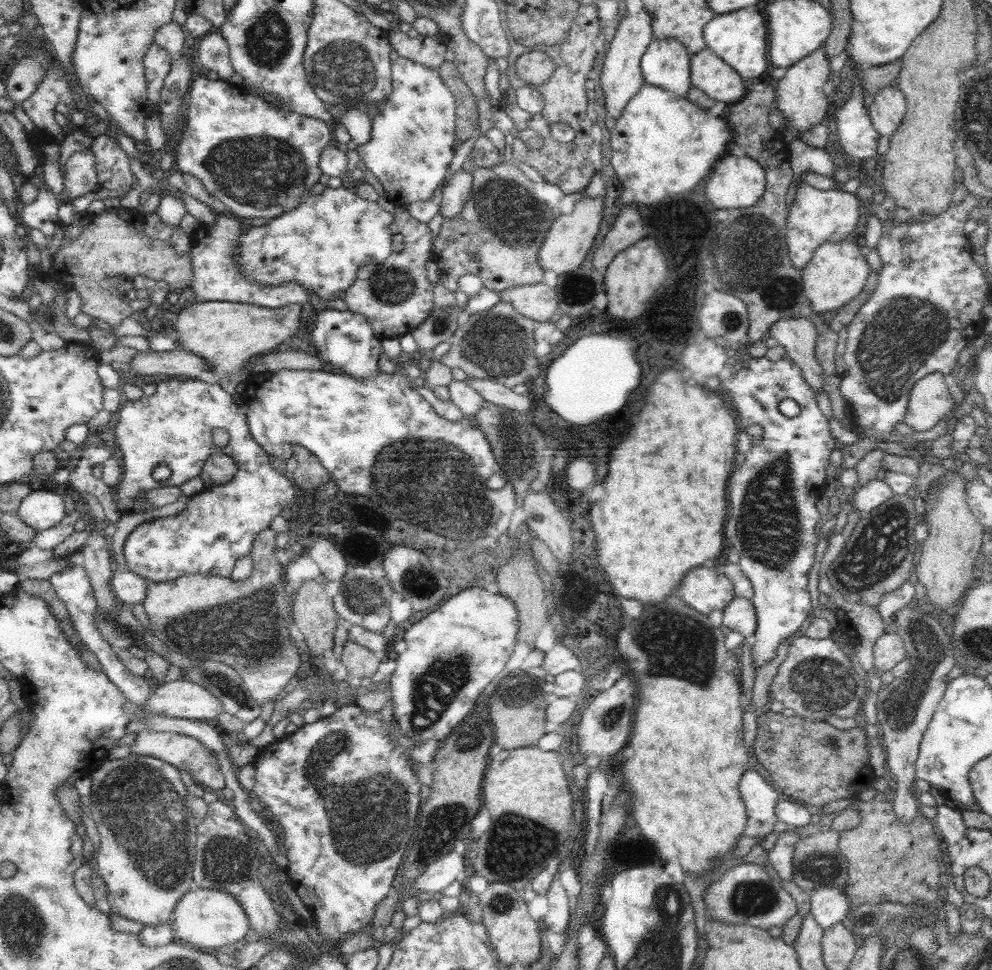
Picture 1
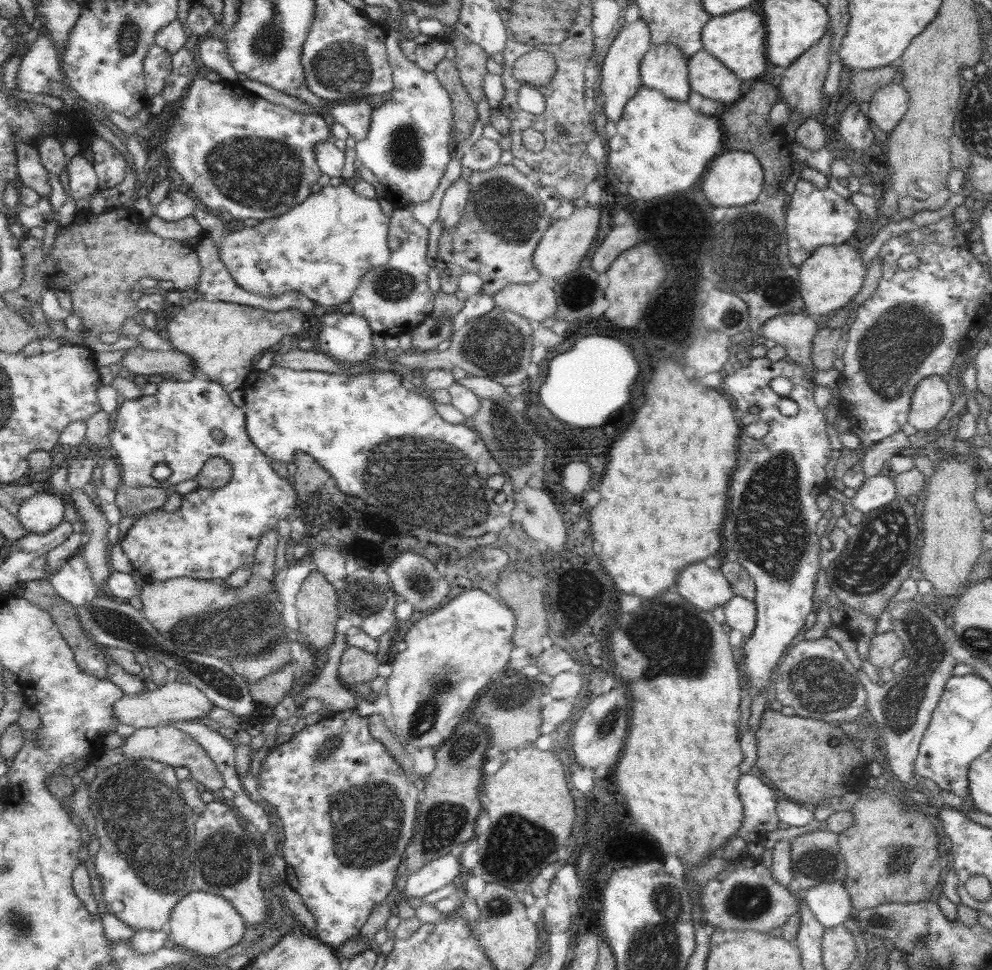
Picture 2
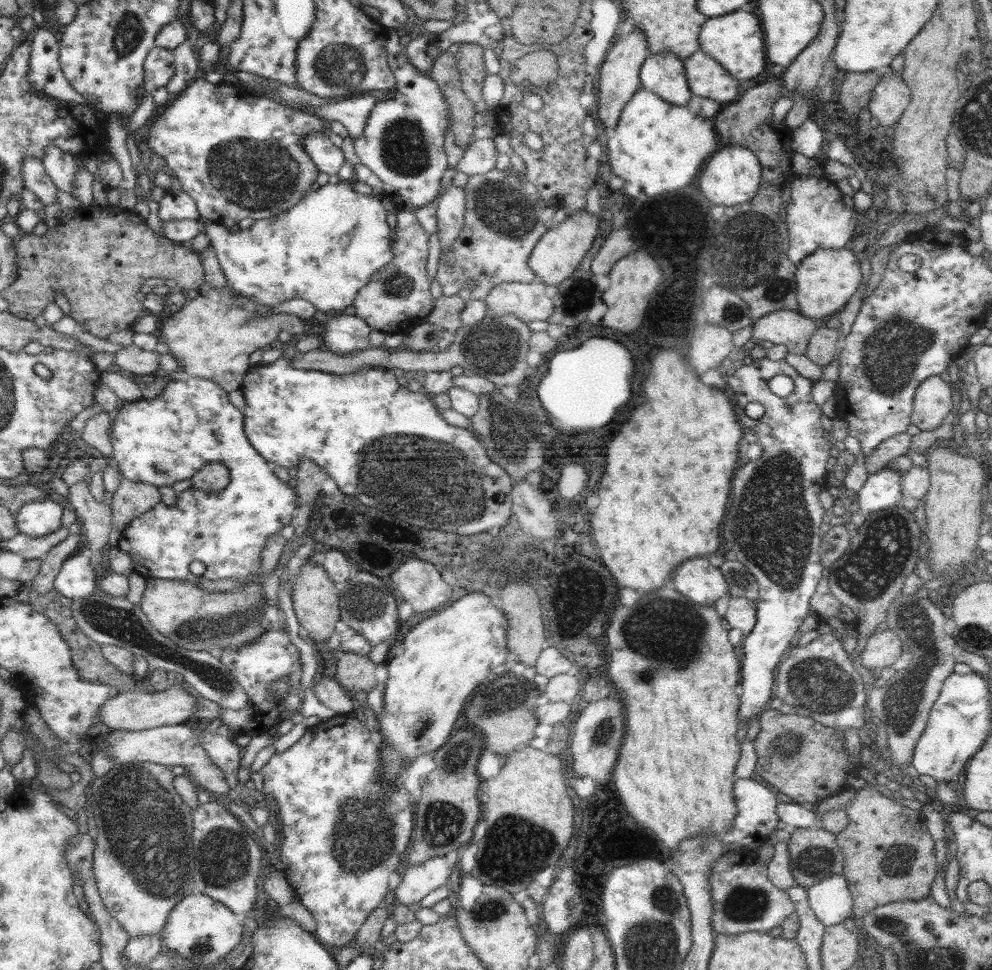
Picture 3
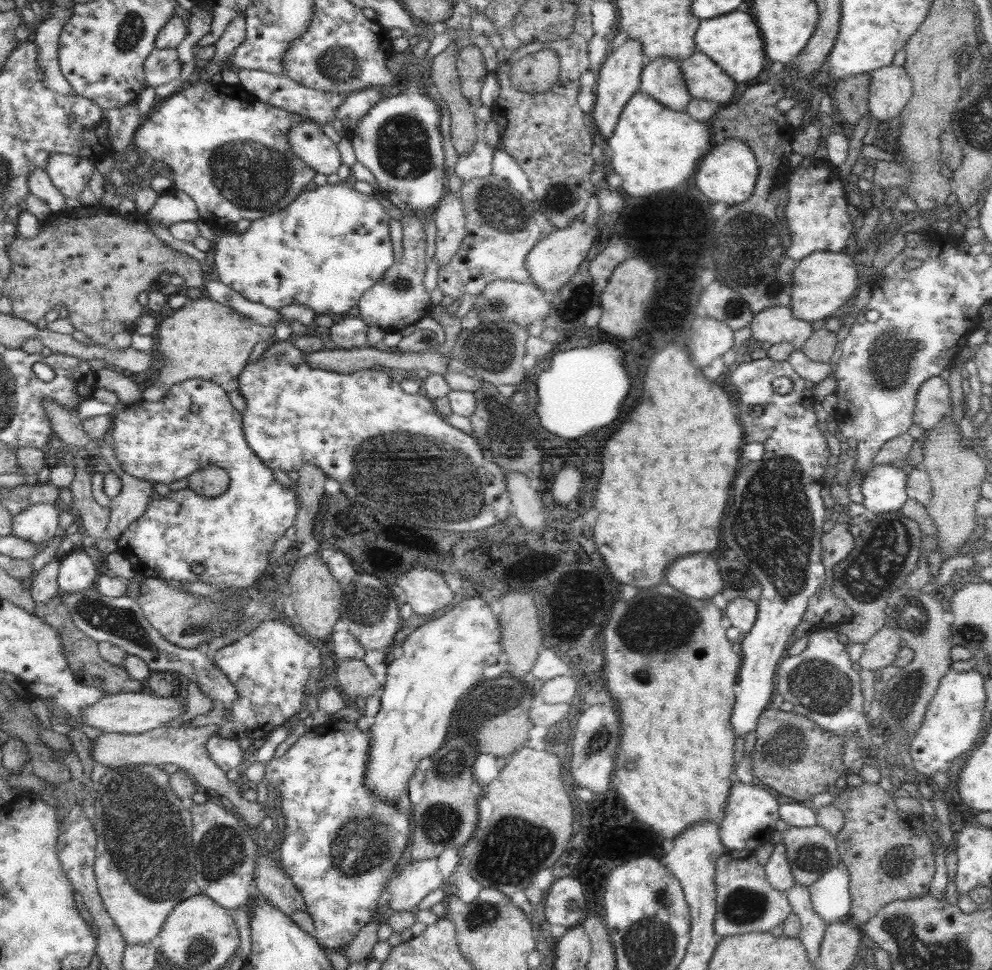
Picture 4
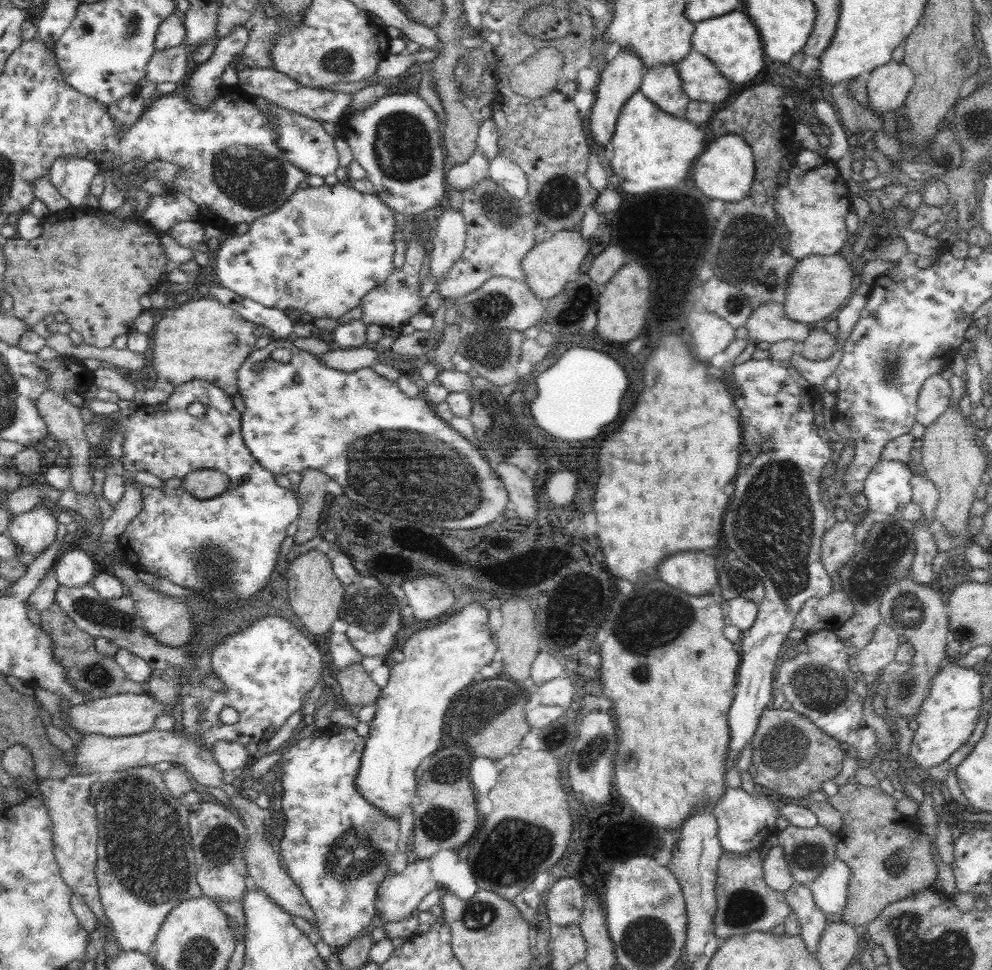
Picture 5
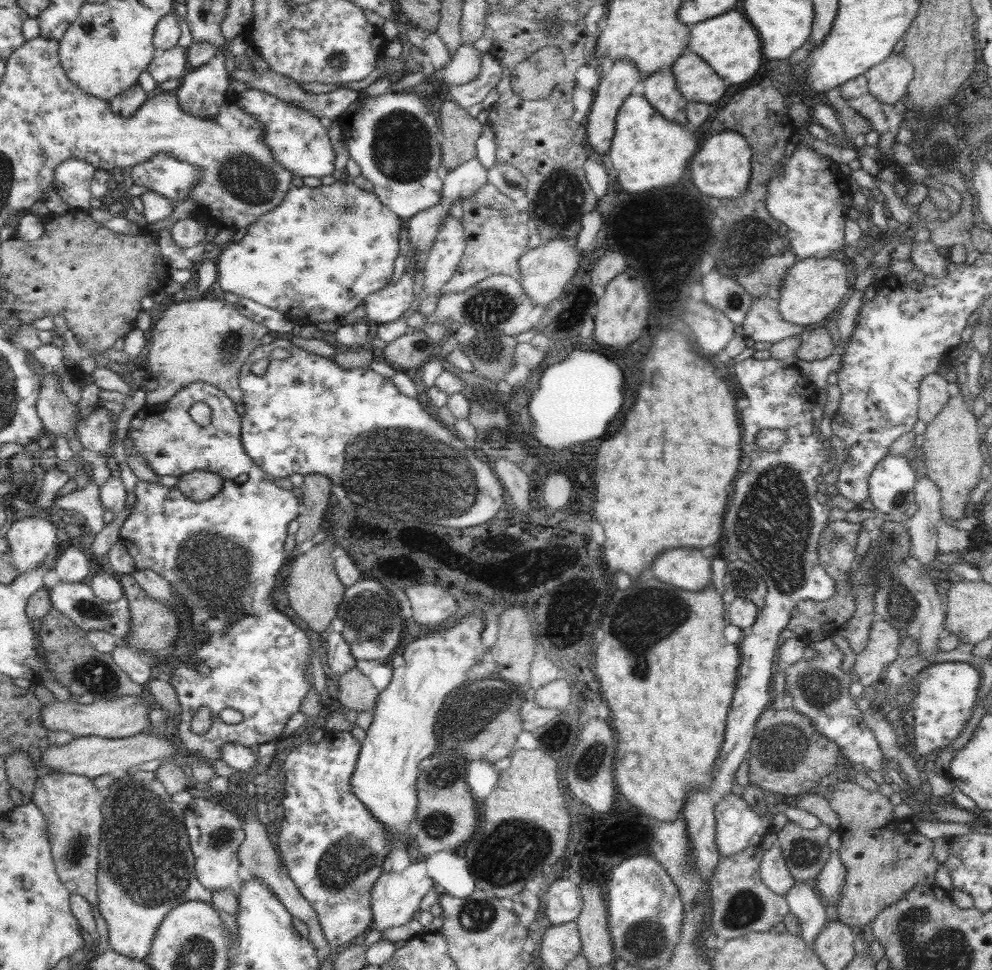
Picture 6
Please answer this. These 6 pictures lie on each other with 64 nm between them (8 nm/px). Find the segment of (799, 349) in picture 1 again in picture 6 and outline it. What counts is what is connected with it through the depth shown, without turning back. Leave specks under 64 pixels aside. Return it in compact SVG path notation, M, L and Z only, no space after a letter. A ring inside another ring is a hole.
M768 296L752 300L742 324L746 338L754 342L778 342L790 336L801 336L805 326L782 319L778 301Z

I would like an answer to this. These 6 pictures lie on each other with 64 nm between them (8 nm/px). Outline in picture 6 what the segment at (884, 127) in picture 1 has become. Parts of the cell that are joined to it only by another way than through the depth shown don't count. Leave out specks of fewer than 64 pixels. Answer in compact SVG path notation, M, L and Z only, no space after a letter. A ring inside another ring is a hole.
M903 54L891 56L863 75L867 80L870 94L882 104L894 104L898 100L906 99L908 84L914 78L914 68L910 61L903 58Z

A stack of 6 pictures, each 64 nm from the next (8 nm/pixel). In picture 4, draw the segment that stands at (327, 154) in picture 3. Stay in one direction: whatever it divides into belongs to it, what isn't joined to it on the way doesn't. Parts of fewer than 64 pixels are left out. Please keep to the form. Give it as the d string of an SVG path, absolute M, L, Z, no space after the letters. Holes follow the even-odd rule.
M314 121L294 126L288 134L288 145L316 174L337 174L342 164L337 144L324 133L321 124Z

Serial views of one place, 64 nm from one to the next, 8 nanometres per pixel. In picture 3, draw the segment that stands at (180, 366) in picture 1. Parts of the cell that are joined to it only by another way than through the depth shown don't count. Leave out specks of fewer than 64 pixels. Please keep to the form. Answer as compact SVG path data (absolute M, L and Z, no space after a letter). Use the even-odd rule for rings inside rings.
M134 345L112 353L114 355L114 365L120 366L135 375L152 374L160 368L161 353L151 350L142 350Z

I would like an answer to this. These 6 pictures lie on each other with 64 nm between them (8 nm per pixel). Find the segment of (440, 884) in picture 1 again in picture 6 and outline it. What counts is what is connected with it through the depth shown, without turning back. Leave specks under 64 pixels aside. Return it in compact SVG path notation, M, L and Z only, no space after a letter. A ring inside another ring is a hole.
M426 861L411 863L402 873L391 871L385 875L381 874L371 893L373 926L369 930L376 929L381 932L386 928L409 922L420 911L420 902L424 896L434 887L434 882L428 876Z

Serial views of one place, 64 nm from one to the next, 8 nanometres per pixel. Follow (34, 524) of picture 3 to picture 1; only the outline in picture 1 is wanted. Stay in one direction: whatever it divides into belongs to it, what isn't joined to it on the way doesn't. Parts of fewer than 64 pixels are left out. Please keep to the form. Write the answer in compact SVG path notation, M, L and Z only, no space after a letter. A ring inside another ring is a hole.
M32 490L22 499L18 515L22 522L37 531L57 526L66 516L62 490Z

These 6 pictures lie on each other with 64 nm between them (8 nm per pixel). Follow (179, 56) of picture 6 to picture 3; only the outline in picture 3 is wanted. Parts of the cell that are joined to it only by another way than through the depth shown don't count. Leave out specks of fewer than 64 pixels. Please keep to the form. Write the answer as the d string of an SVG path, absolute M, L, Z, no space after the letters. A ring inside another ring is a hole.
M158 46L148 52L146 61L143 63L146 92L154 92L168 84L175 73L174 60L172 51Z

